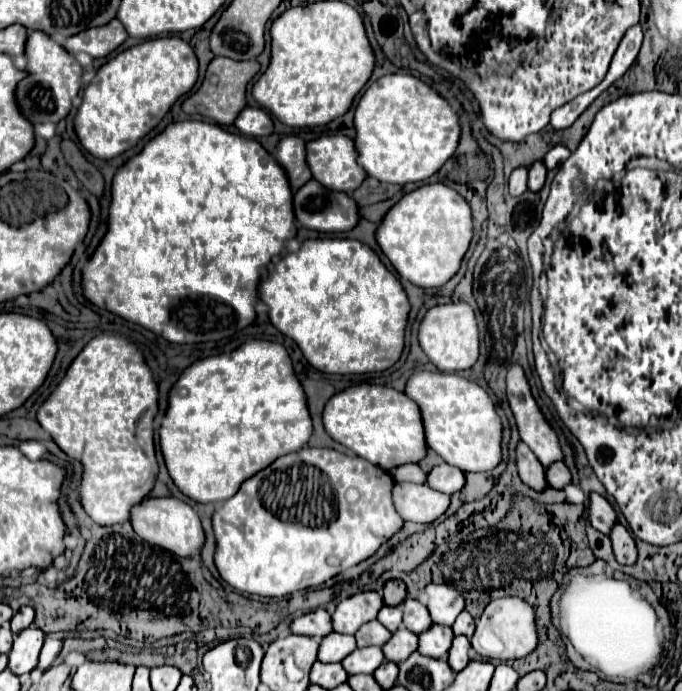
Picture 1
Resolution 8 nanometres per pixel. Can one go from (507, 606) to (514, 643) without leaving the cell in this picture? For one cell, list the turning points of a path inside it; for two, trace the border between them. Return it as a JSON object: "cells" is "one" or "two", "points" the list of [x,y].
{"cells":"one","points":[[507,625]]}

